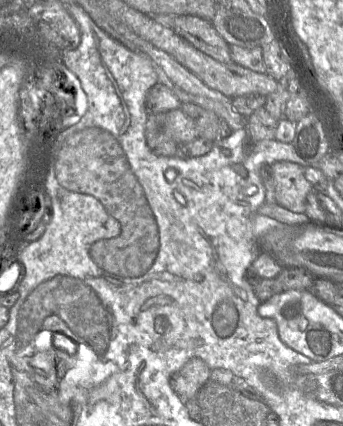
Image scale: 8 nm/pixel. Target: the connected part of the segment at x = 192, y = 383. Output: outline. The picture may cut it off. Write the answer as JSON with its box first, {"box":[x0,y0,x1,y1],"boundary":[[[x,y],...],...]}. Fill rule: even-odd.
{"box":[170,358,211,403],"boundary":[[[191,358],[170,377],[175,393],[186,403],[196,399],[199,390],[210,380],[211,369],[200,358]]]}

